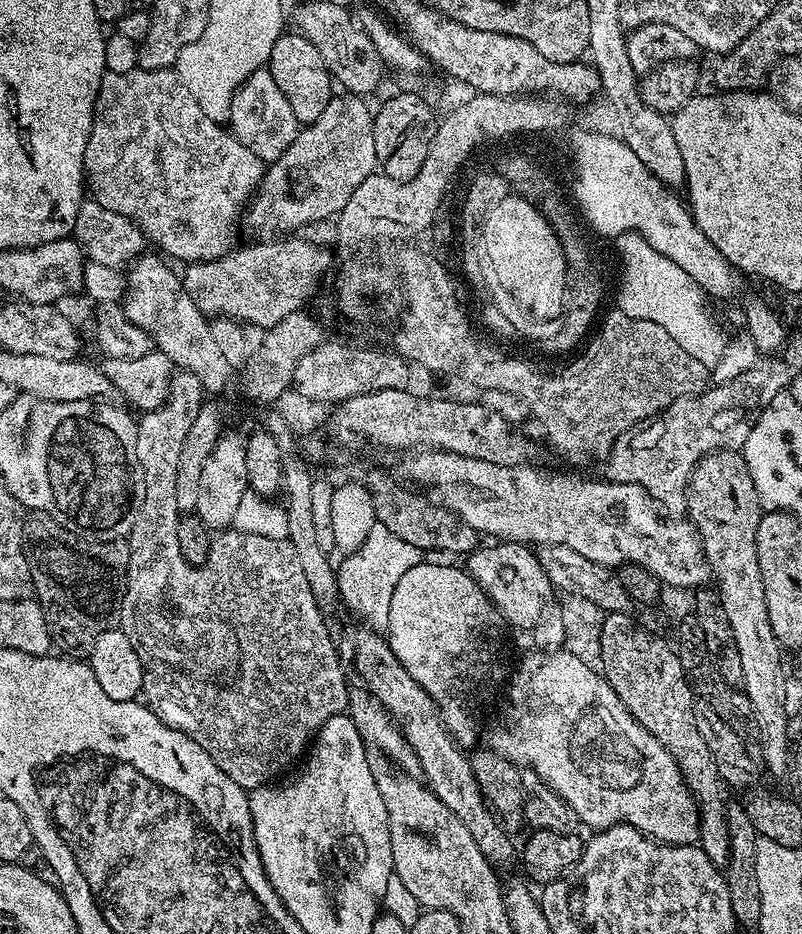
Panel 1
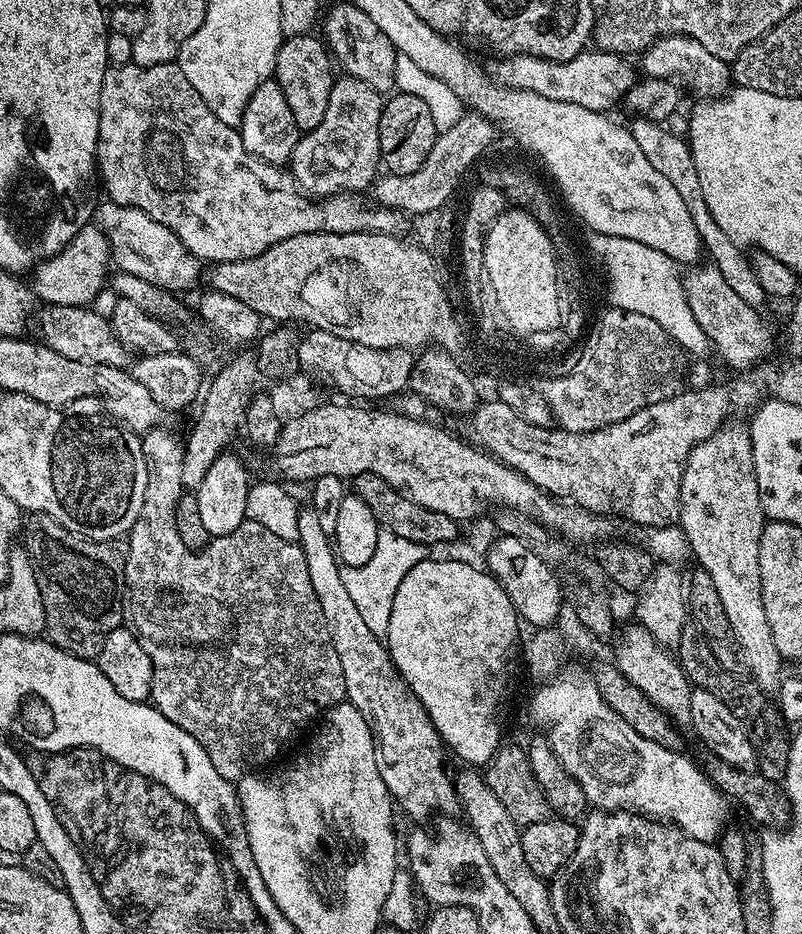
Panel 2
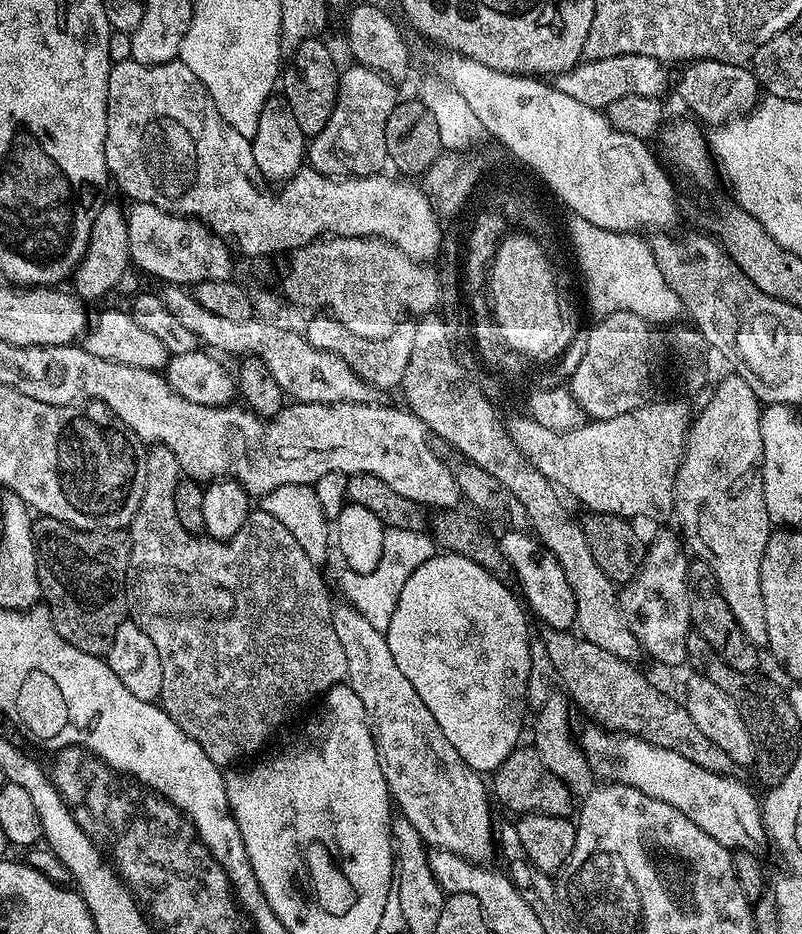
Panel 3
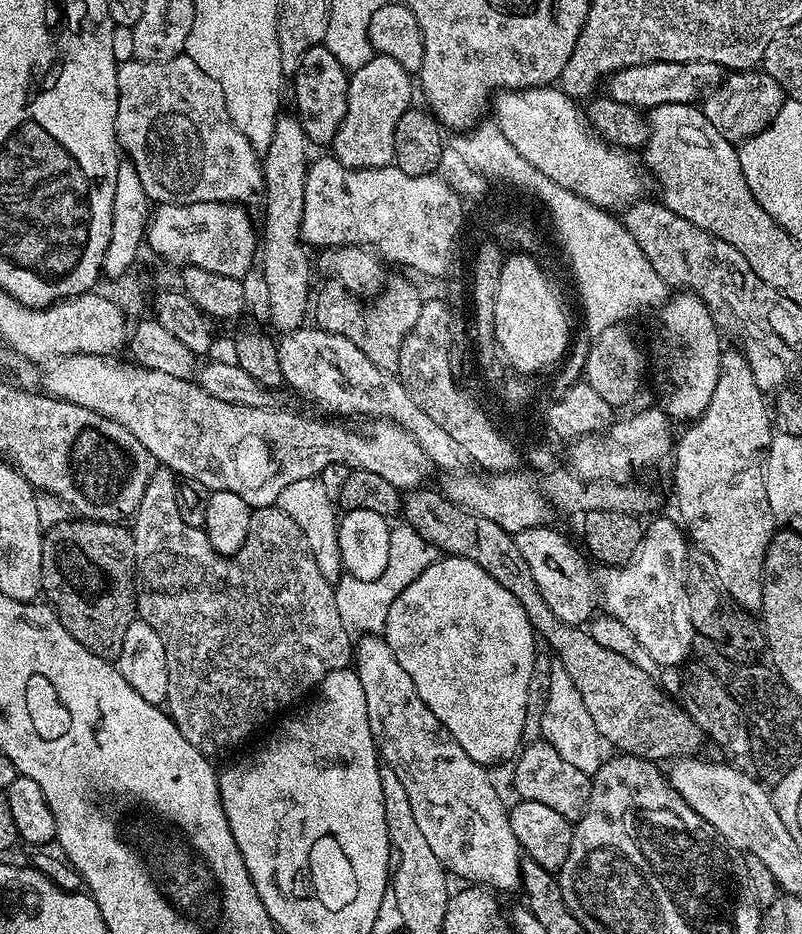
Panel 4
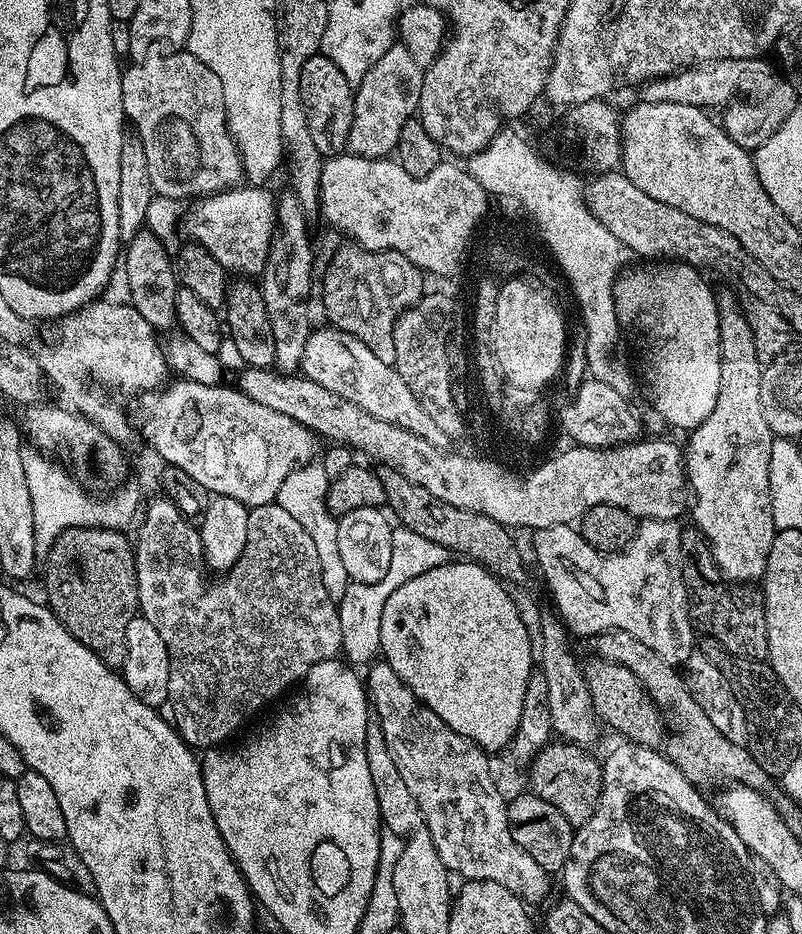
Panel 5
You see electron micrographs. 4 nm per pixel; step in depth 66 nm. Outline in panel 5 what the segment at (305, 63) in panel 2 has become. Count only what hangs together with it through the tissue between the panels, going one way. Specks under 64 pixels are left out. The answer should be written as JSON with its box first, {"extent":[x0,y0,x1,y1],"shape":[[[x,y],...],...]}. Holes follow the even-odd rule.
{"extent":[302,54,354,158],"shape":[[[317,54],[306,58],[306,66],[302,66],[302,106],[306,106],[306,122],[310,122],[310,134],[314,137],[314,146],[318,146],[320,155],[327,158],[341,155],[348,147],[350,138],[350,126],[354,121],[354,86],[326,58],[323,54]]]}

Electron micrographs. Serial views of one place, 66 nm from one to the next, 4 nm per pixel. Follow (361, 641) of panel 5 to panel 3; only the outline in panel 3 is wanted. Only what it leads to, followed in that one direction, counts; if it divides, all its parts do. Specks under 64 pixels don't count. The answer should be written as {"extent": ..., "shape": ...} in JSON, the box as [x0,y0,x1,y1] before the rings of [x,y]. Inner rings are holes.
{"extent":[340,528,438,633],"shape":[[[385,528],[382,538],[382,558],[378,558],[378,566],[366,574],[358,574],[347,570],[341,571],[340,592],[345,601],[352,605],[374,630],[387,633],[390,618],[394,614],[394,606],[398,602],[398,594],[402,594],[402,586],[430,557],[437,555],[438,548],[431,535],[423,531],[402,530],[401,528]]]}

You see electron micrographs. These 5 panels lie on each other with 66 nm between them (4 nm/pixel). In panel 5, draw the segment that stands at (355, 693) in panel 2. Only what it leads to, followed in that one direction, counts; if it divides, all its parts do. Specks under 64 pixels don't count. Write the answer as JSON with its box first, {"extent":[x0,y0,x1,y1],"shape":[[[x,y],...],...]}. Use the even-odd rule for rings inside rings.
{"extent":[366,662,551,904],"shape":[[[383,662],[373,663],[367,669],[367,672],[366,691],[375,717],[382,726],[383,737],[386,739],[387,752],[394,760],[395,766],[399,768],[399,773],[402,776],[402,780],[406,783],[406,788],[410,790],[410,794],[413,794],[414,800],[418,802],[419,809],[422,810],[423,820],[426,822],[427,829],[430,830],[430,838],[433,839],[435,849],[438,850],[438,856],[442,858],[442,862],[448,868],[449,873],[455,875],[457,873],[464,880],[498,882],[500,886],[504,886],[506,890],[510,890],[516,897],[528,904],[542,901],[550,892],[551,875],[514,842],[513,835],[510,833],[507,799],[505,796],[502,796],[497,784],[494,782],[489,755],[484,749],[477,747],[476,744],[458,734],[457,731],[452,730],[450,726],[447,726],[446,722],[442,721],[442,718],[438,717],[438,714],[435,714],[429,707],[421,703],[414,694],[414,690],[410,690],[410,686],[406,686],[406,682],[402,682],[402,678],[398,678],[398,674],[394,674],[394,670],[389,664]]]}

